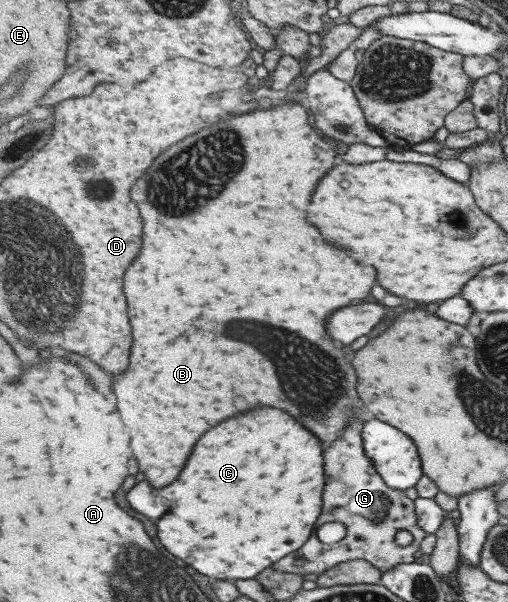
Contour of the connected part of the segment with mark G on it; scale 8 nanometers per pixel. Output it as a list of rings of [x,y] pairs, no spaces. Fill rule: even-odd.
[[[357,424],[349,426],[341,440],[327,444],[325,448],[325,472],[329,472],[329,484],[325,488],[325,516],[321,516],[317,529],[329,522],[341,522],[347,525],[347,536],[341,542],[325,544],[317,532],[313,532],[309,544],[305,544],[305,548],[299,552],[293,552],[293,556],[279,560],[275,564],[275,570],[303,576],[320,576],[339,563],[365,559],[385,573],[401,564],[416,562],[415,554],[421,550],[421,542],[427,536],[417,518],[416,503],[407,497],[404,490],[391,488],[377,472],[376,466],[365,452],[363,432],[364,428],[357,428]],[[399,530],[407,530],[413,535],[411,544],[405,547],[395,544],[395,534]],[[297,558],[304,559],[304,564],[295,564]]]

